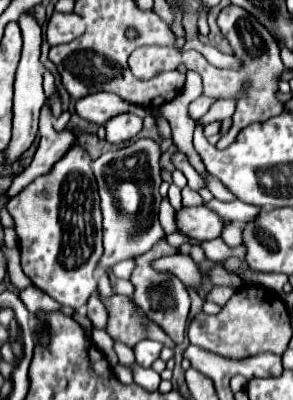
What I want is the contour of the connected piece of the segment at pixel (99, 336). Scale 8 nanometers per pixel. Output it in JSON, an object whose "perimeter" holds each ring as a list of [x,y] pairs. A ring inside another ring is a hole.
{"perimeter":[[[93,329],[91,339],[93,339],[93,343],[97,345],[97,349],[103,353],[105,361],[109,363],[109,367],[113,369],[113,367],[117,365],[117,353],[115,353],[115,349],[113,349],[113,339],[111,339],[105,331],[101,331],[101,329]]]}

